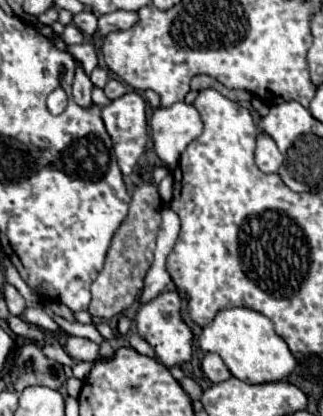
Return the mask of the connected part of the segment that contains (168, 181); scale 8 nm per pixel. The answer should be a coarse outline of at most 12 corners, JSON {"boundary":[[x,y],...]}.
{"boundary":[[171,175],[159,183],[159,195],[165,207],[171,201],[173,177]]}

